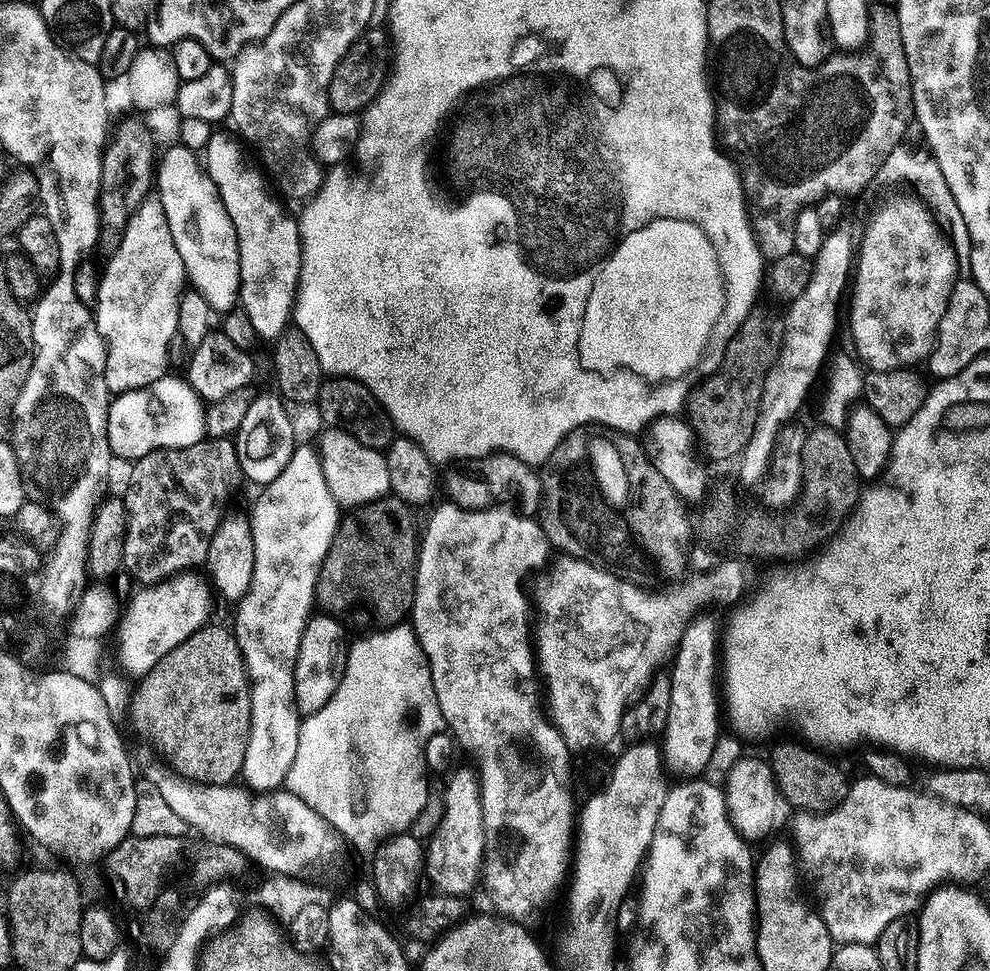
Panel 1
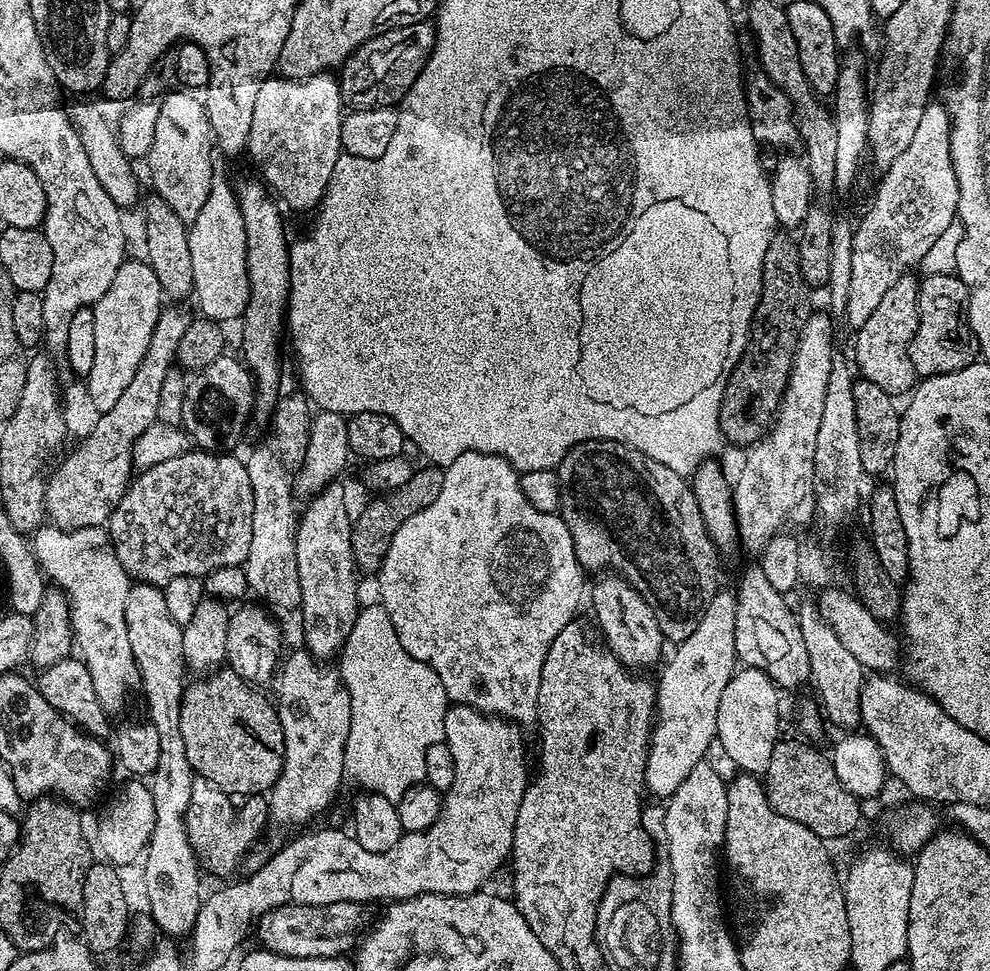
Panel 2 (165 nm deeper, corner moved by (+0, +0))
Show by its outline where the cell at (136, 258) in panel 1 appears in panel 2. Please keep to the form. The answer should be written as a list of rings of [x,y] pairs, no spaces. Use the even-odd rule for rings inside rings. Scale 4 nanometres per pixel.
[[[132,258],[125,259],[114,274],[109,289],[92,308],[94,366],[90,366],[86,384],[88,400],[96,407],[97,413],[108,412],[110,406],[116,405],[130,378],[134,378],[134,370],[138,370],[138,362],[142,362],[146,346],[150,346],[150,334],[154,334],[161,307],[162,293],[152,267],[146,262],[140,261],[139,264]]]

